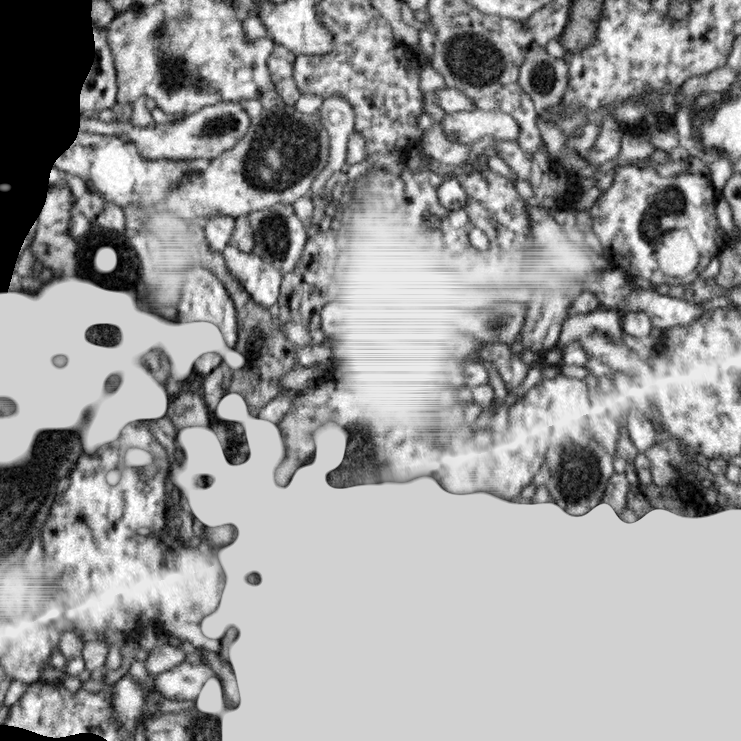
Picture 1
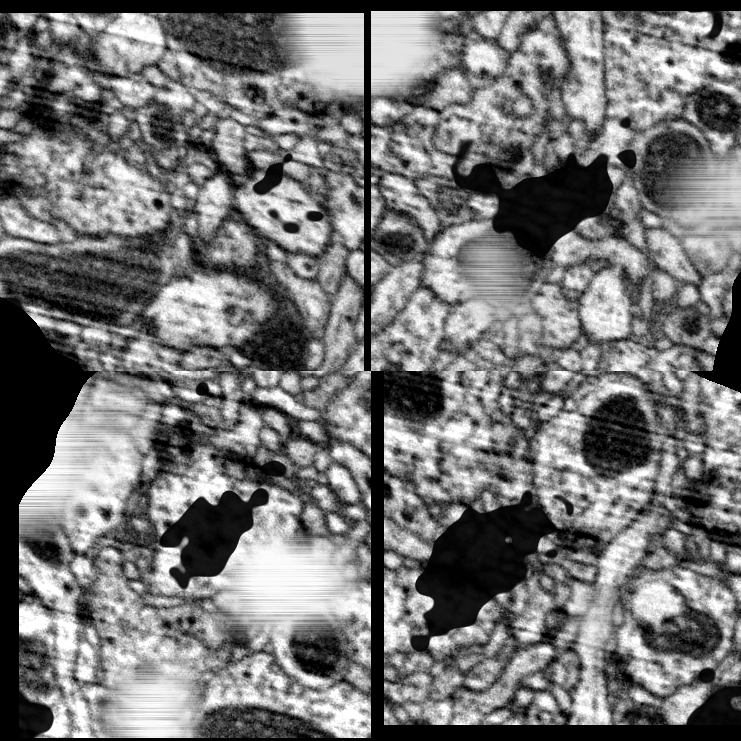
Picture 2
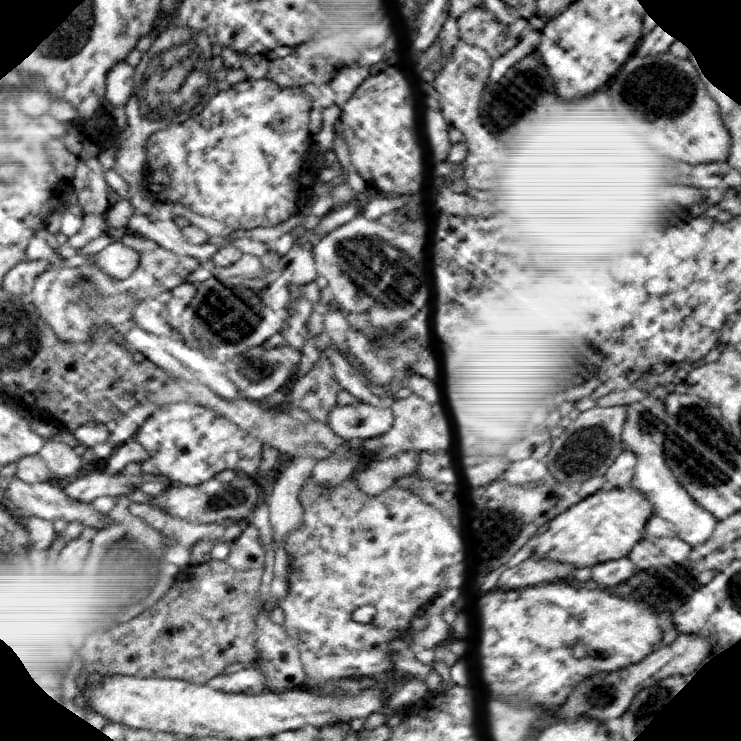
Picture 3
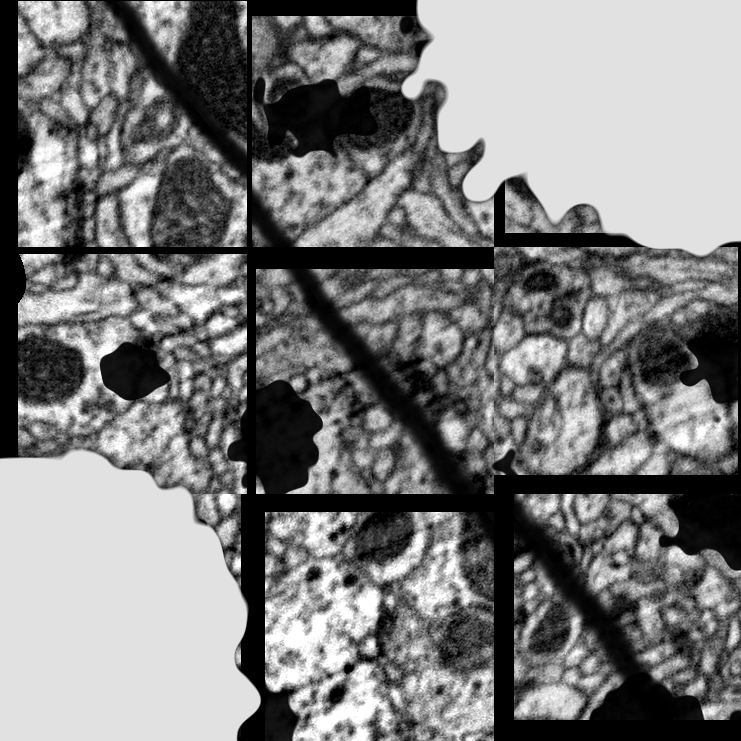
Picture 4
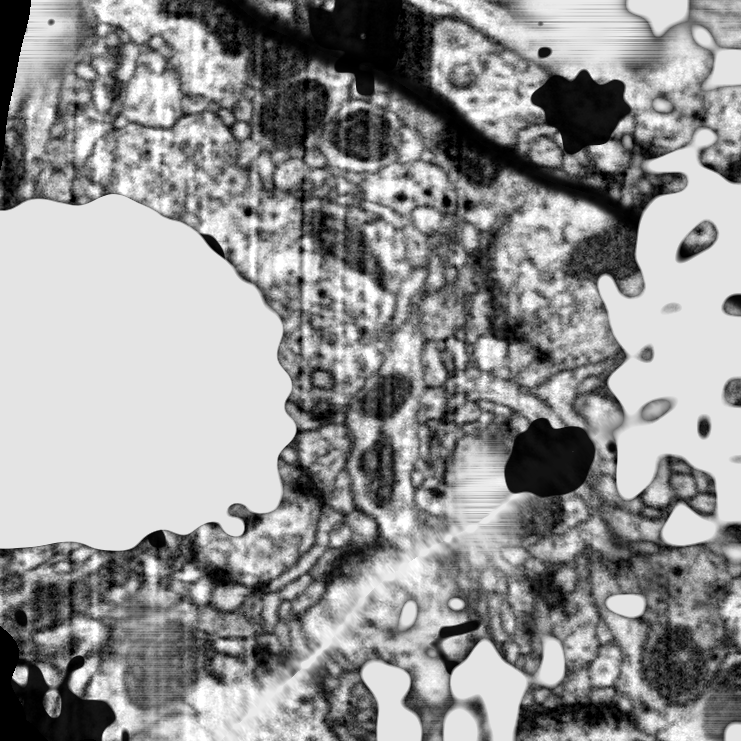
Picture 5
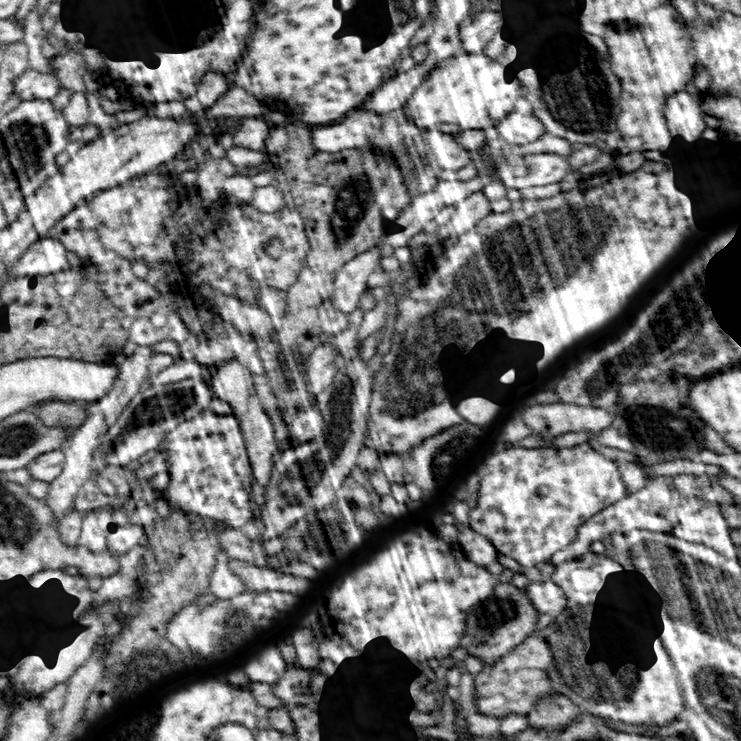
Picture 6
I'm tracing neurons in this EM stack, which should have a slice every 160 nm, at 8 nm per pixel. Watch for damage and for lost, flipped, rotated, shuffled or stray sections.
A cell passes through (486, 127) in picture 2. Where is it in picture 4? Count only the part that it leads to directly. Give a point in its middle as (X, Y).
(439, 341)

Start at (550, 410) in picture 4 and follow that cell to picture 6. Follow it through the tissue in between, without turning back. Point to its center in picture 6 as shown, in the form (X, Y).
(469, 91)

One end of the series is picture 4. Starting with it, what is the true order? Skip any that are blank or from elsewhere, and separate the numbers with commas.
4, 2, 1, 5, 3, 6

